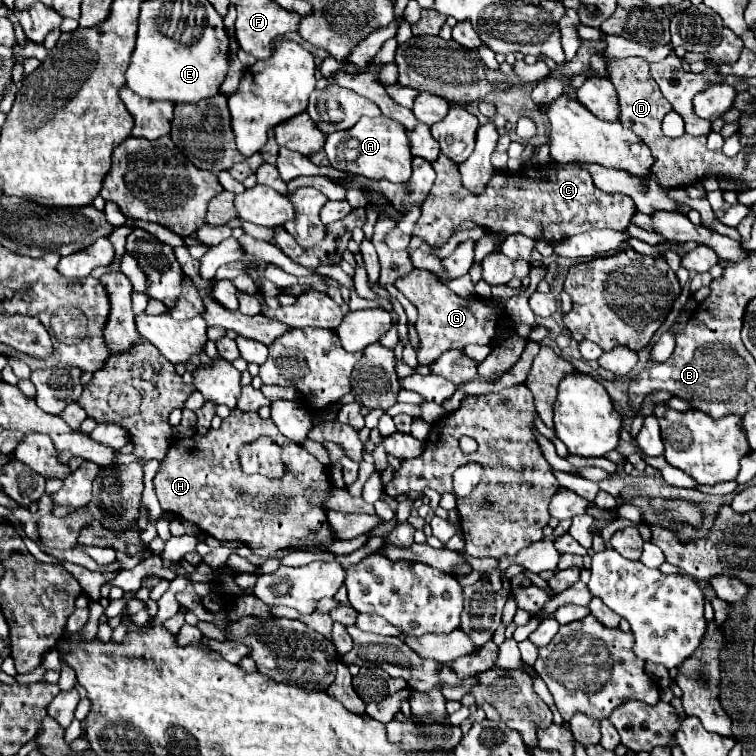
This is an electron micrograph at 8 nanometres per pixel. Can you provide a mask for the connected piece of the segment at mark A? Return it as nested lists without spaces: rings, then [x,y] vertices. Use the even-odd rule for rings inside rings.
[[[385,115],[361,117],[351,129],[327,135],[323,149],[331,165],[345,173],[363,175],[367,179],[389,179],[393,183],[407,183],[411,177],[411,141],[403,125]]]

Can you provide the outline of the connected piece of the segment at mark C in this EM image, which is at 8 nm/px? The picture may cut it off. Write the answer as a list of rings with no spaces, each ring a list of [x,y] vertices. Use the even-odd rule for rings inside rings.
[[[439,155],[437,161],[433,161],[433,169],[437,173],[435,185],[431,193],[427,195],[425,203],[421,205],[421,217],[415,225],[413,235],[419,235],[425,243],[441,247],[447,243],[451,229],[459,225],[461,221],[475,221],[477,225],[489,227],[491,231],[499,231],[503,235],[513,235],[513,233],[523,233],[533,239],[543,239],[549,243],[559,243],[567,237],[585,233],[589,229],[625,229],[635,213],[635,203],[631,197],[621,195],[621,193],[603,193],[593,185],[591,175],[581,169],[581,167],[559,167],[559,165],[545,165],[545,167],[521,167],[523,170],[504,171],[493,174],[491,181],[487,184],[487,189],[479,197],[473,193],[467,193],[461,185],[461,175],[459,175],[459,165],[455,161],[449,161],[445,155]]]

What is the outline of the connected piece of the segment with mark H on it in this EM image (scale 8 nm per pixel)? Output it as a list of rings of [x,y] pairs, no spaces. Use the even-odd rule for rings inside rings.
[[[233,409],[219,429],[209,429],[205,435],[195,433],[193,437],[175,439],[161,461],[153,485],[163,511],[171,511],[195,523],[215,539],[243,541],[261,557],[273,557],[277,549],[293,547],[297,539],[303,545],[305,541],[315,545],[333,539],[323,509],[329,485],[325,467],[301,445],[283,437],[271,419],[261,419],[257,413]],[[261,435],[271,437],[283,449],[281,457],[287,465],[287,475],[281,481],[247,475],[241,469],[237,449]],[[311,529],[317,529],[317,533],[313,535]]]

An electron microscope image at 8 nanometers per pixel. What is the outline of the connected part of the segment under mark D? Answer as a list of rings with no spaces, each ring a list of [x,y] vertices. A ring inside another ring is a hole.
[[[641,57],[609,59],[607,73],[619,93],[619,121],[623,123],[623,127],[633,129],[637,133],[637,137],[641,141],[645,141],[645,145],[651,149],[653,159],[655,159],[651,173],[657,177],[659,185],[663,189],[693,185],[693,183],[705,179],[709,173],[715,177],[721,175],[721,177],[733,179],[739,185],[739,193],[749,189],[745,185],[745,181],[741,181],[741,175],[743,175],[743,169],[747,163],[747,153],[753,153],[753,145],[745,145],[741,153],[737,153],[735,157],[727,157],[721,149],[719,151],[707,149],[705,137],[695,137],[695,135],[684,133],[679,139],[669,139],[661,131],[661,121],[663,121],[665,113],[672,110],[672,106],[661,95],[659,87],[655,85],[655,79],[649,73],[649,63]],[[615,65],[619,65],[619,69]]]

